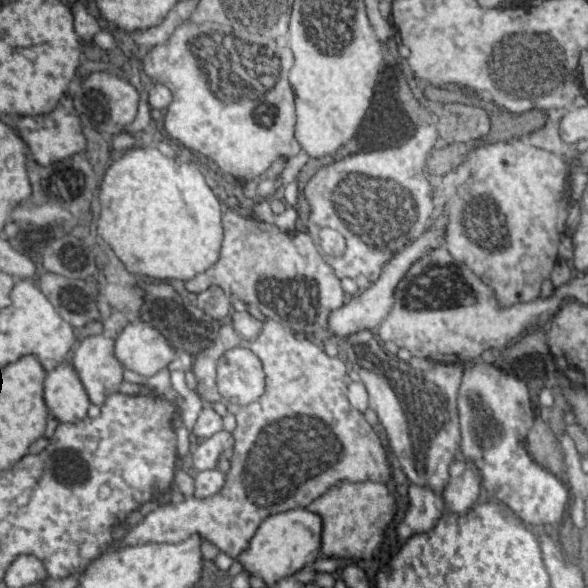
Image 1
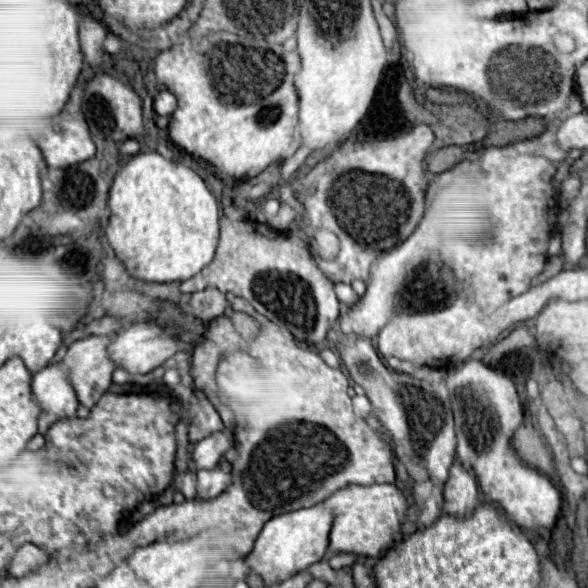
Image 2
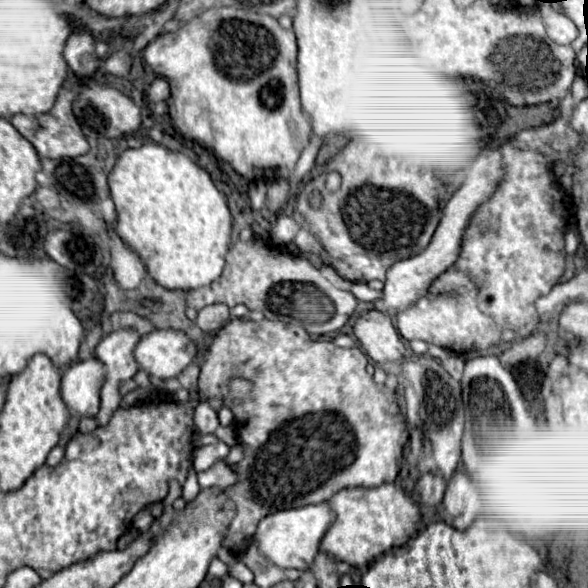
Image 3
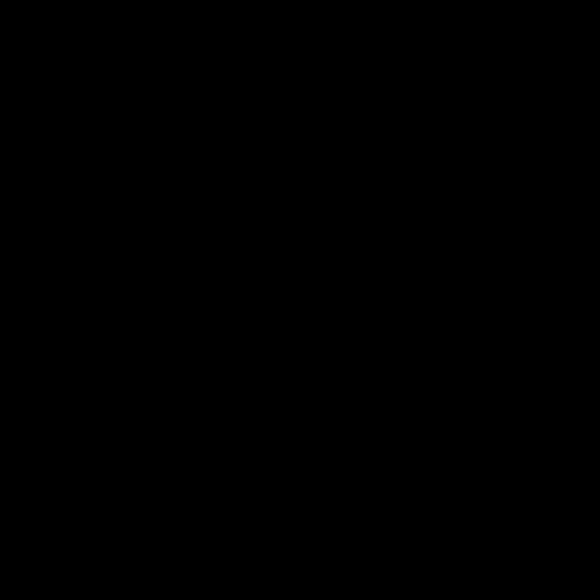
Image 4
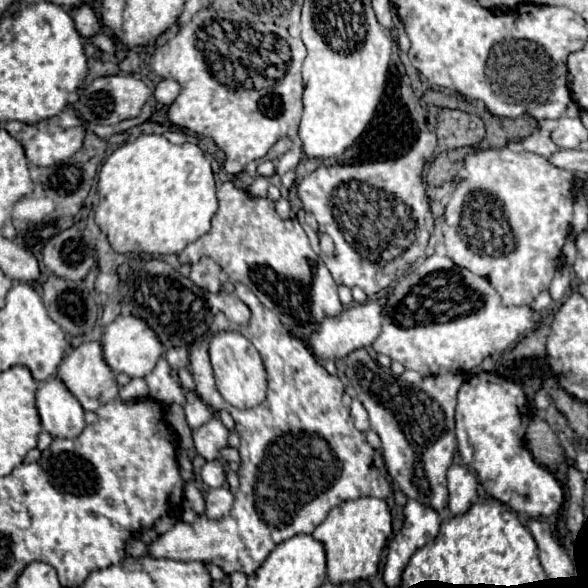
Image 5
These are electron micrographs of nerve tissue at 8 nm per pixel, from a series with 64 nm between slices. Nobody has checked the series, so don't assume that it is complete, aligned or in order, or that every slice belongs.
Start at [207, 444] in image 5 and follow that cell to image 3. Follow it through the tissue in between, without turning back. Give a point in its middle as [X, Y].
[206, 421]

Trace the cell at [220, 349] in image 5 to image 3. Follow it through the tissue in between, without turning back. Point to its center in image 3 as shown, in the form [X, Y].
[239, 388]

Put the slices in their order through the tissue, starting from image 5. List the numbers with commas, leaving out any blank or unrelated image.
5, 1, 2, 3

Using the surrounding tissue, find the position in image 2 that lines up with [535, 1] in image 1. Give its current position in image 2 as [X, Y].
[530, 14]

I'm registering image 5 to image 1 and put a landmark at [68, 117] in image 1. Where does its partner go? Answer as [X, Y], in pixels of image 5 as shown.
[71, 118]

